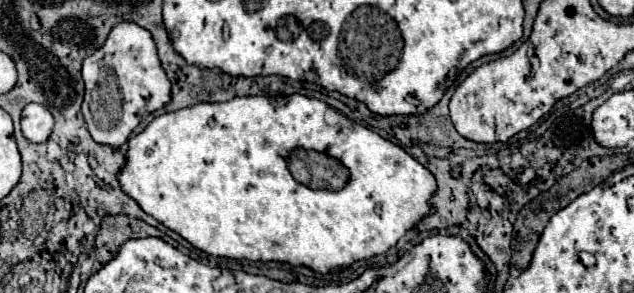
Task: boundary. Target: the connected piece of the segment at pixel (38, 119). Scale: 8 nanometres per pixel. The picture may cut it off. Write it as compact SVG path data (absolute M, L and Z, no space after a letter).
M28 103L22 109L22 133L28 141L44 143L52 133L52 113L40 103Z

